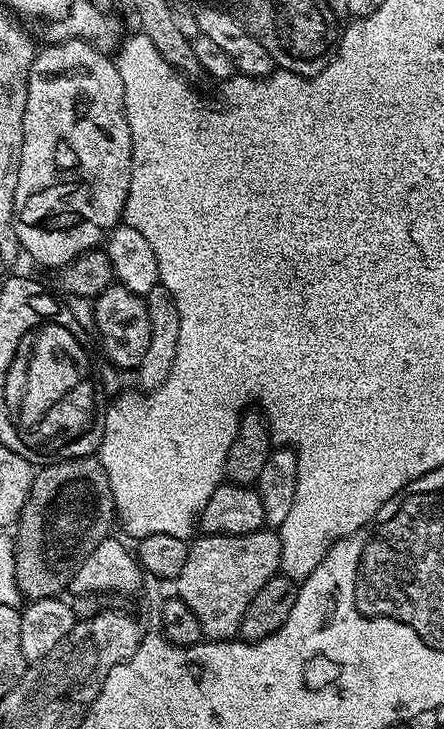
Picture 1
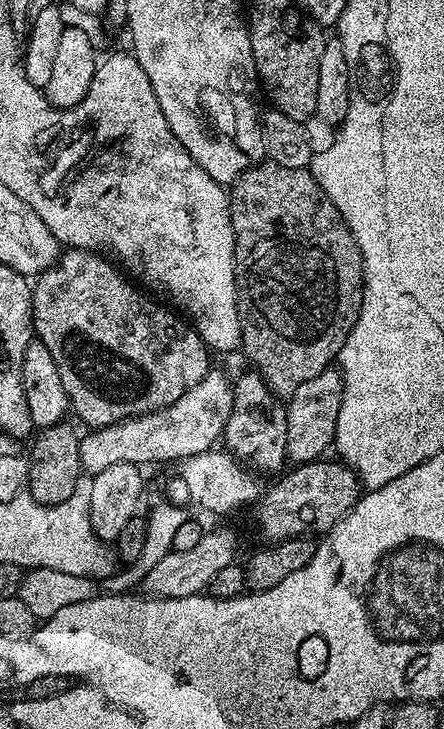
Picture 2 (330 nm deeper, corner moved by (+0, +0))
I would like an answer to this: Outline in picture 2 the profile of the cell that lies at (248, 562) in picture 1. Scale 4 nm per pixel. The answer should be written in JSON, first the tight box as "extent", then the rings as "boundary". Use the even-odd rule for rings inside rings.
{"extent":[254,458,362,542],"boundary":[[[321,458],[312,460],[309,464],[289,467],[280,478],[277,484],[272,484],[269,488],[267,485],[254,504],[256,524],[268,542],[289,540],[295,536],[317,534],[316,532],[327,534],[356,505],[362,495],[362,485],[356,473],[336,458],[332,458],[332,461]]]}

